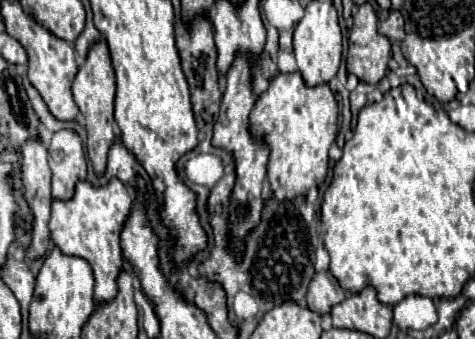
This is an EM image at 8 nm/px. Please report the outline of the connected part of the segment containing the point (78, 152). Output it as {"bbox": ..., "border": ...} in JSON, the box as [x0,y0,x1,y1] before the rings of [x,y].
{"bbox":[49,130,87,200],"border":[[[75,130],[55,132],[49,142],[49,154],[49,166],[53,172],[53,198],[69,200],[77,180],[83,180],[87,174],[87,162],[79,134]]]}

